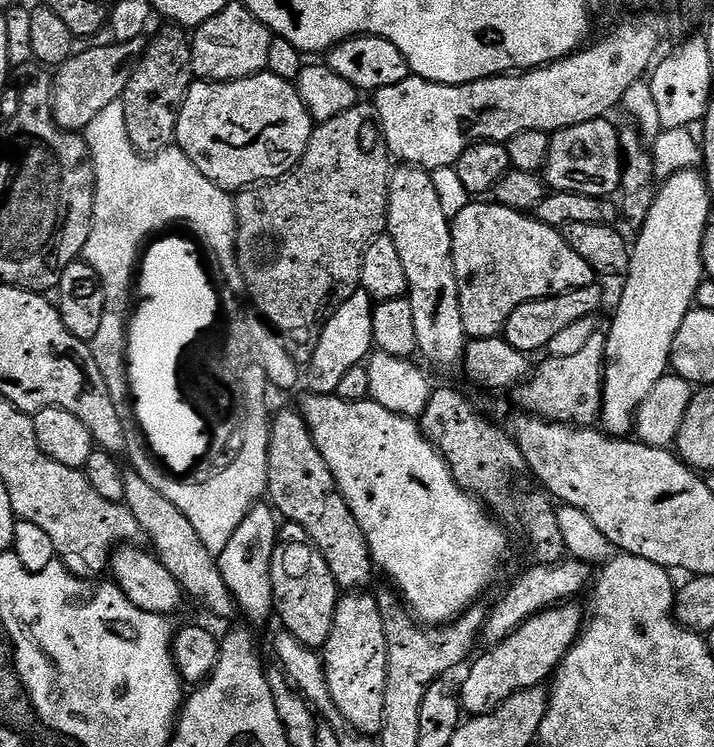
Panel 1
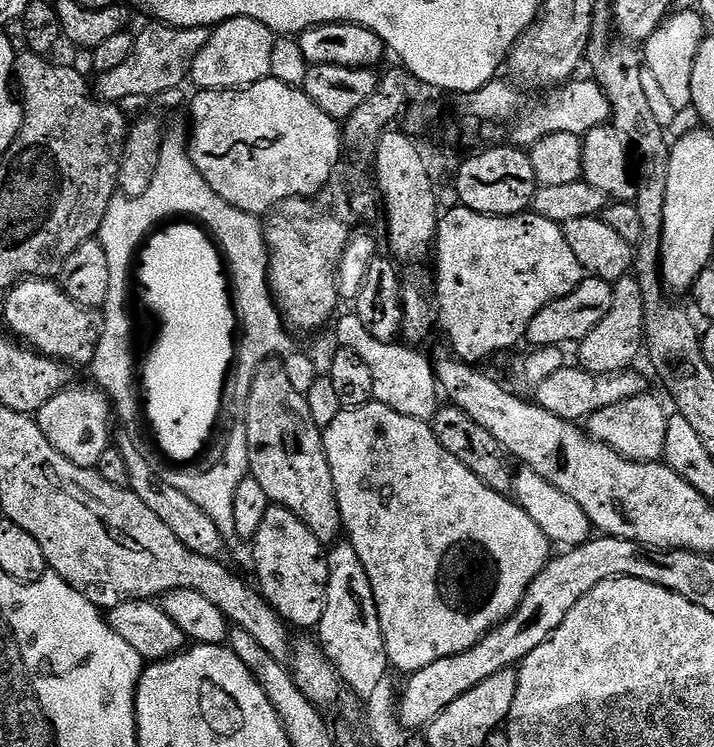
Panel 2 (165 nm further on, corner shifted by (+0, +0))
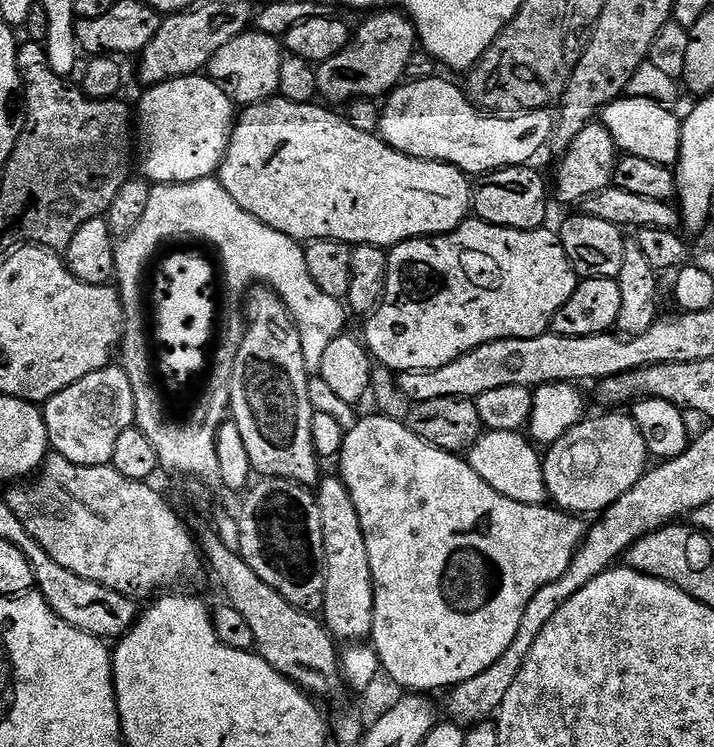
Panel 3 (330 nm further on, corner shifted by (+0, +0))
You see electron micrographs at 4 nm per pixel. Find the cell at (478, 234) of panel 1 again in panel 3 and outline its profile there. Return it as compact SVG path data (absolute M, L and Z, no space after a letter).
M469 218L458 225L453 232L444 236L430 236L419 240L407 240L397 244L388 252L388 277L384 287L384 296L375 312L367 317L368 325L364 328L362 339L372 359L377 365L383 366L393 373L421 372L422 370L438 370L438 366L446 366L454 362L454 358L462 358L470 350L478 350L478 346L486 346L486 342L509 340L510 338L538 338L551 329L552 320L570 302L570 294L574 294L578 283L576 272L572 268L570 258L562 246L559 235L551 232L551 227L535 228L534 230L514 230L487 224L479 218Z

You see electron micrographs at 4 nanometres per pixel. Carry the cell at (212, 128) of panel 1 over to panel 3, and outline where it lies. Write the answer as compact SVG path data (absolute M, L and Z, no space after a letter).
M273 98L264 100L261 104L247 105L237 115L236 123L232 125L232 141L228 152L224 155L223 163L220 164L218 179L221 186L230 194L230 198L234 198L234 202L238 202L238 206L242 206L242 210L246 210L246 214L254 214L254 218L258 218L258 222L301 242L337 240L338 243L349 246L369 244L385 250L391 250L397 244L407 240L444 236L447 232L453 232L458 225L469 219L472 212L474 184L466 173L455 168L453 164L443 164L437 160L423 160L402 154L398 150L389 148L388 143L379 135L363 128L355 128L341 113L339 116L338 113L331 112L328 108L319 108L318 105L319 103L316 102L299 104L283 98Z

